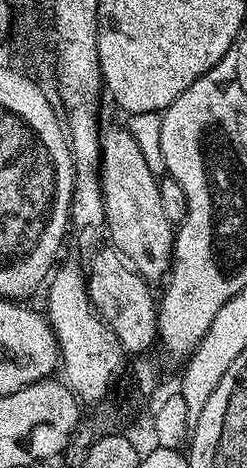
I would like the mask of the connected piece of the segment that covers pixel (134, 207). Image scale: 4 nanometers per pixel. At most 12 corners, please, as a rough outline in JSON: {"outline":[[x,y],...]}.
{"outline":[[130,132],[102,148],[105,230],[143,279],[165,280],[175,224]]}

